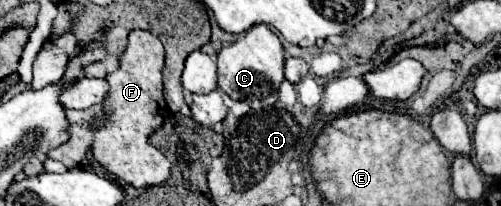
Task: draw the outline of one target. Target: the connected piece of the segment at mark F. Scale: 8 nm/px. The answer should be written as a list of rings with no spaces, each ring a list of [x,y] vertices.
[[[132,30],[128,34],[128,46],[126,52],[120,58],[118,70],[108,74],[105,79],[110,85],[110,91],[106,96],[106,100],[102,104],[94,104],[86,110],[66,110],[66,118],[68,118],[68,140],[64,144],[60,144],[58,148],[50,150],[46,156],[52,160],[60,160],[64,162],[68,168],[76,168],[80,164],[80,160],[84,158],[86,152],[92,152],[94,158],[112,174],[116,174],[118,178],[122,178],[124,182],[132,184],[134,188],[148,188],[148,186],[158,186],[162,182],[166,182],[170,178],[170,160],[148,142],[148,136],[158,130],[162,126],[162,122],[166,120],[168,106],[166,100],[162,96],[162,66],[165,63],[165,49],[160,40],[146,32],[146,30]]]

